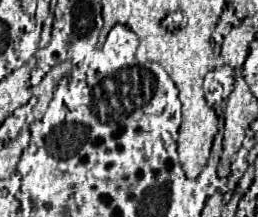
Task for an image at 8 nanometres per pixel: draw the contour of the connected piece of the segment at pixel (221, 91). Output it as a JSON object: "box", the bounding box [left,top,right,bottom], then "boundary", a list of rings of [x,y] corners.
{"box":[206,66,235,104],"boundary":[[[221,66],[214,69],[214,80],[217,82],[216,90],[211,93],[213,100],[206,100],[210,103],[223,104],[234,88],[235,79],[233,69],[228,66]]]}

